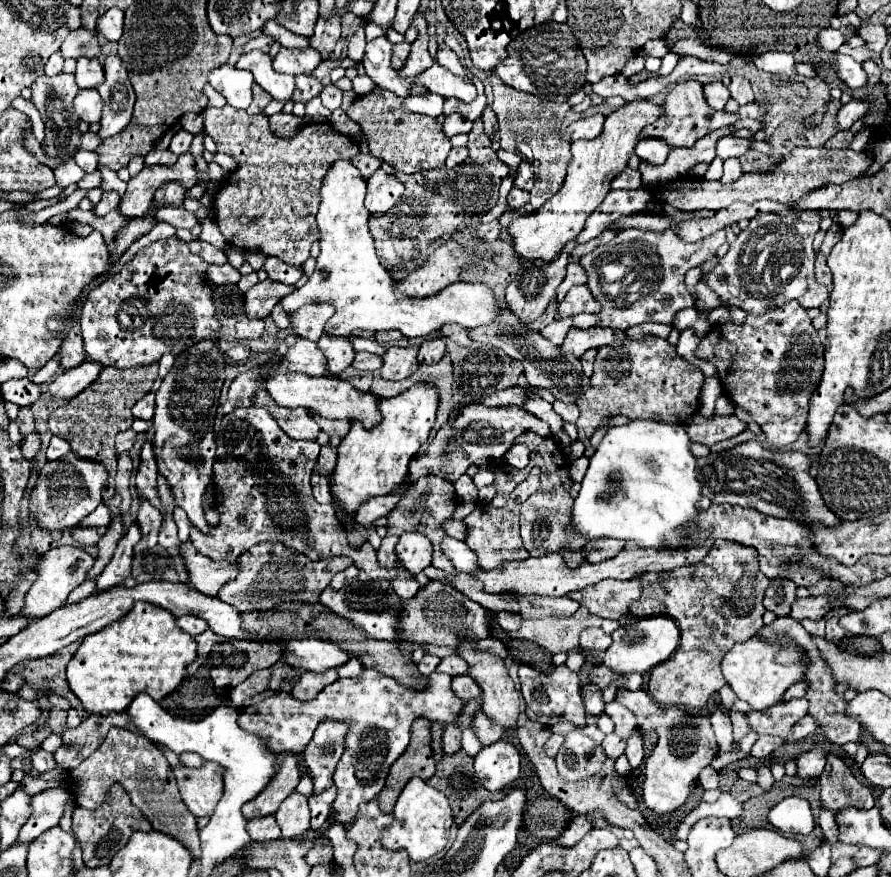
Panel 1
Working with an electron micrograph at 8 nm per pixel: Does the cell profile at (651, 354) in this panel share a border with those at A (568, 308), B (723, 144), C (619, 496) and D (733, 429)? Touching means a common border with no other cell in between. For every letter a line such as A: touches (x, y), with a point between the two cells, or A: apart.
A: apart
B: apart
C: touches (659, 420)
D: touches (690, 418)

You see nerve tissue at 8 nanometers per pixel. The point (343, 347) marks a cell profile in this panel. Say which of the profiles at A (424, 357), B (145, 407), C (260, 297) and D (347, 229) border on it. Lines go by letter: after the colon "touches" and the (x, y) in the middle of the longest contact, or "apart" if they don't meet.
A: apart
B: apart
C: apart
D: touches (335, 335)

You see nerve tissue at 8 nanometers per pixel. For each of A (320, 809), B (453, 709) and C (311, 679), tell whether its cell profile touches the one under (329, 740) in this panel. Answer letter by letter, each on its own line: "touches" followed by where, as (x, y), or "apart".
A: touches (323, 791)
B: touches (343, 742)
C: apart

